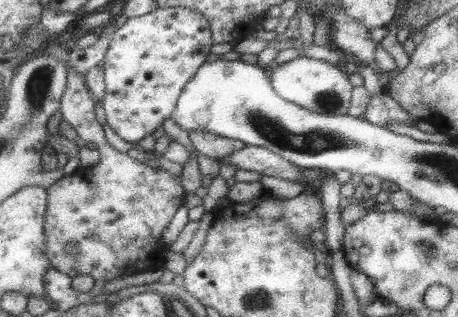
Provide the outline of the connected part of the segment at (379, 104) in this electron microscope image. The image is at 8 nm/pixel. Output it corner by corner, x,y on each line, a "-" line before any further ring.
386,91
375,94
365,111
365,119
373,125
385,125
389,120
397,120
407,125
415,125
410,113
403,109

